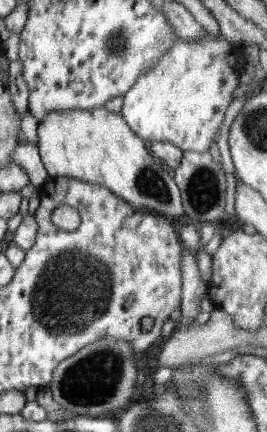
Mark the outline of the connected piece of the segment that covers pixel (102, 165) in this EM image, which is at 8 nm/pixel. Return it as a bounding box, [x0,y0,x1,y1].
[36,106,184,224]

